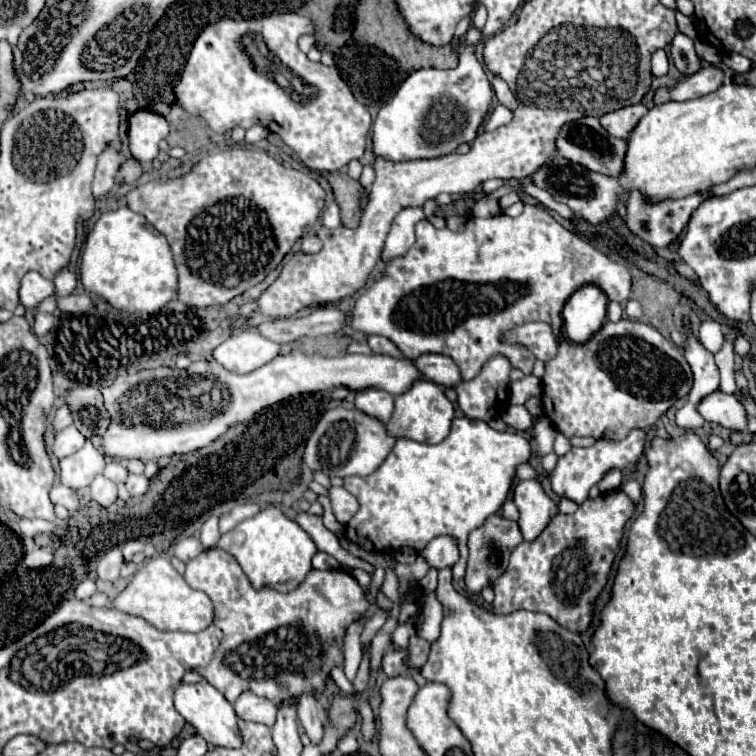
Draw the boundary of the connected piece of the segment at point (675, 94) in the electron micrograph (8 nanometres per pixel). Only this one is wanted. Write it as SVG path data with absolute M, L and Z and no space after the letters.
M707 66L707 68L701 68L699 72L695 72L691 78L685 78L683 82L677 82L671 88L655 90L653 102L659 106L659 104L669 102L669 100L683 102L683 100L699 98L699 96L715 92L723 82L725 82L725 72L717 66Z

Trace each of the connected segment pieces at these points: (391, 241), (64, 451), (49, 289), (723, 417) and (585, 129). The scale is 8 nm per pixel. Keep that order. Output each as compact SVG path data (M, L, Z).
M405 208L397 214L397 218L393 220L391 232L385 240L383 254L381 254L385 264L389 264L391 258L399 258L407 254L407 250L415 244L415 224L423 218L425 216L421 208Z
M71 424L67 428L63 428L53 444L53 452L57 458L65 458L67 454L73 454L75 450L79 450L85 444L85 436Z
M27 272L21 280L19 302L25 306L25 310L31 310L39 306L39 302L43 302L53 292L55 292L55 286L49 278L43 278L39 272Z
M713 392L707 398L701 400L699 412L707 422L721 424L727 430L735 432L745 432L747 430L747 412L743 402L733 396L733 394L723 394L723 392Z
M585 116L581 120L575 120L563 126L555 144L557 144L557 154L561 154L563 158L609 176L617 176L621 172L623 158L627 152L627 142L607 134L607 130L603 130L603 126L599 124L599 118L593 118L593 116Z

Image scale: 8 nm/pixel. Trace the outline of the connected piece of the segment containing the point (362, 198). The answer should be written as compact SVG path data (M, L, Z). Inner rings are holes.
M325 172L323 176L331 184L333 194L335 194L335 202L341 208L343 226L355 228L359 224L361 210L367 204L365 188L357 180L349 178L347 174L341 174L341 172Z

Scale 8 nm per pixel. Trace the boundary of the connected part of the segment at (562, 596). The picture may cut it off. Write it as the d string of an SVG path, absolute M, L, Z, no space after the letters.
M617 490L601 494L595 500L585 500L573 514L557 514L535 542L521 542L513 550L507 572L495 582L493 588L495 590L493 612L495 614L511 614L515 610L543 612L571 632L579 634L585 632L593 622L595 600L609 580L609 572L625 532L625 524L633 516L633 510L635 504L629 500L629 496Z

